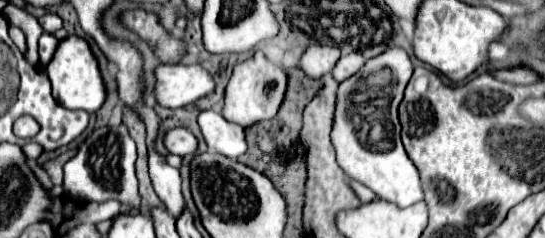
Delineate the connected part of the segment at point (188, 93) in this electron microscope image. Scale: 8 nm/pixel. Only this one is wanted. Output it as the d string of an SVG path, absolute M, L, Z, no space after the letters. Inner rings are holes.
M158 65L154 69L154 99L158 105L178 109L214 91L214 79L206 71L188 73L188 65Z

